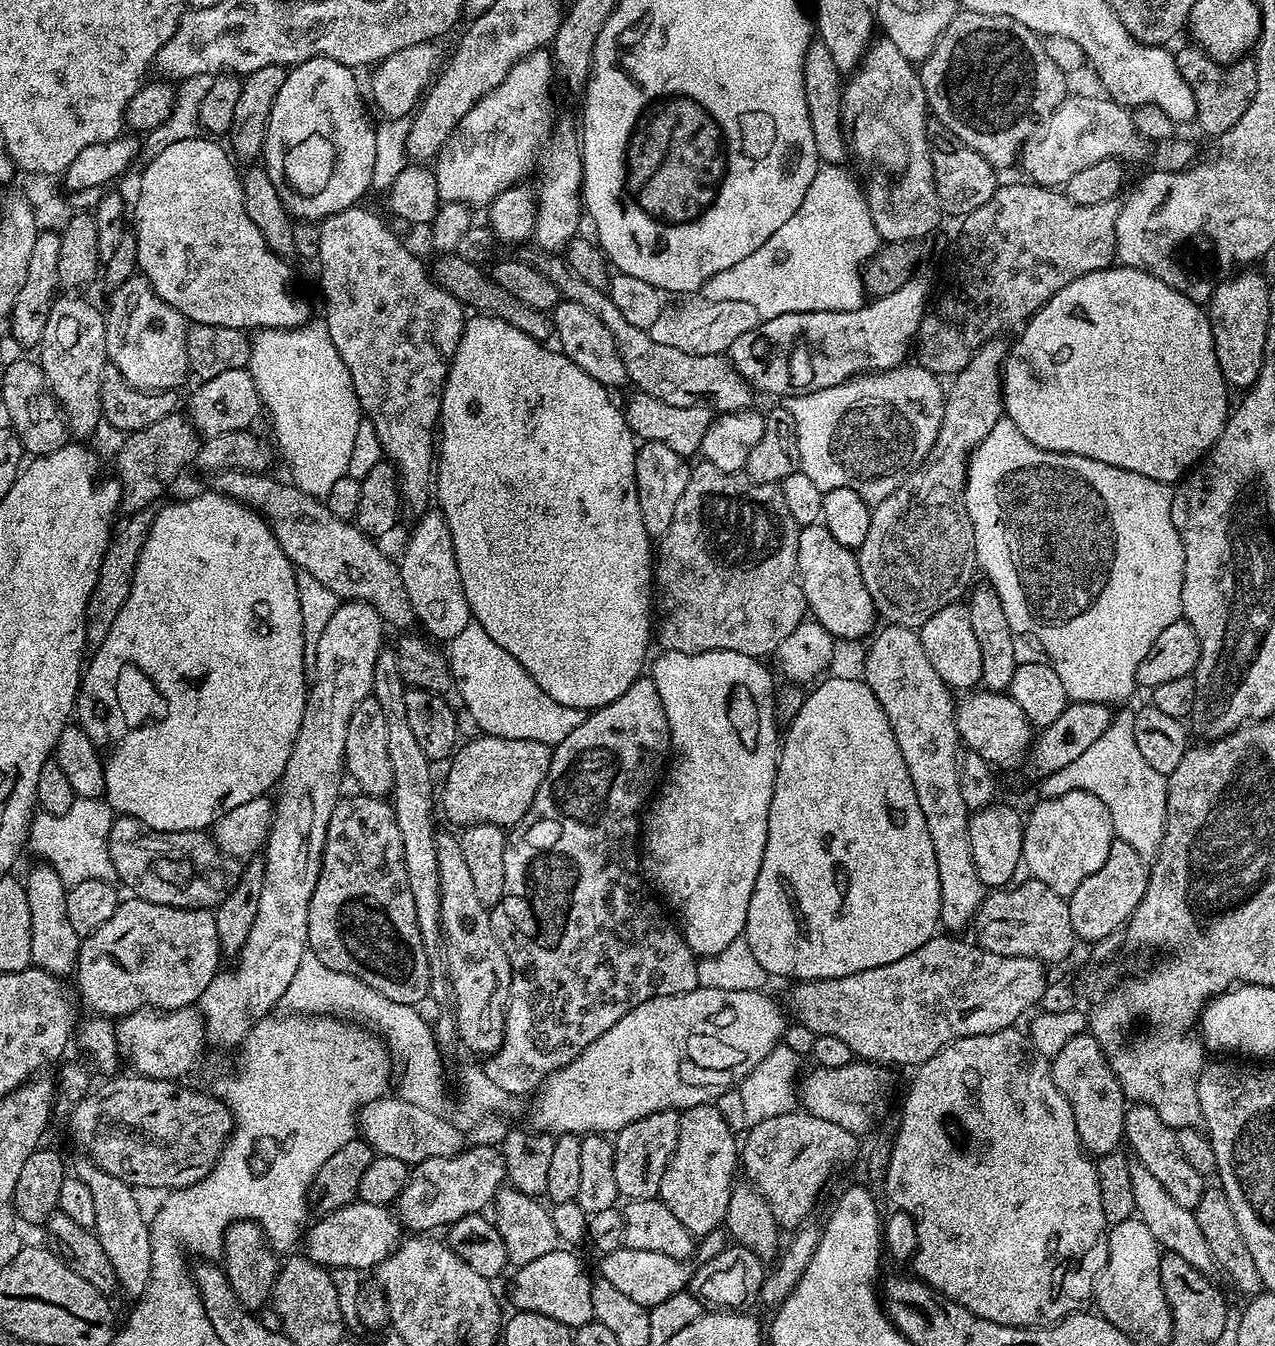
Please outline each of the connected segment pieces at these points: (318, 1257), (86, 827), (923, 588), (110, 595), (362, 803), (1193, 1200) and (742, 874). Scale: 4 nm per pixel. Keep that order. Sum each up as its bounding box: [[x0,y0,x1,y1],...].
[[304,1200,402,1269],[27,798,116,886],[858,338,1009,629],[86,507,154,650],[308,794,432,1006],[1124,1103,1206,1209],[642,650,782,958]]

